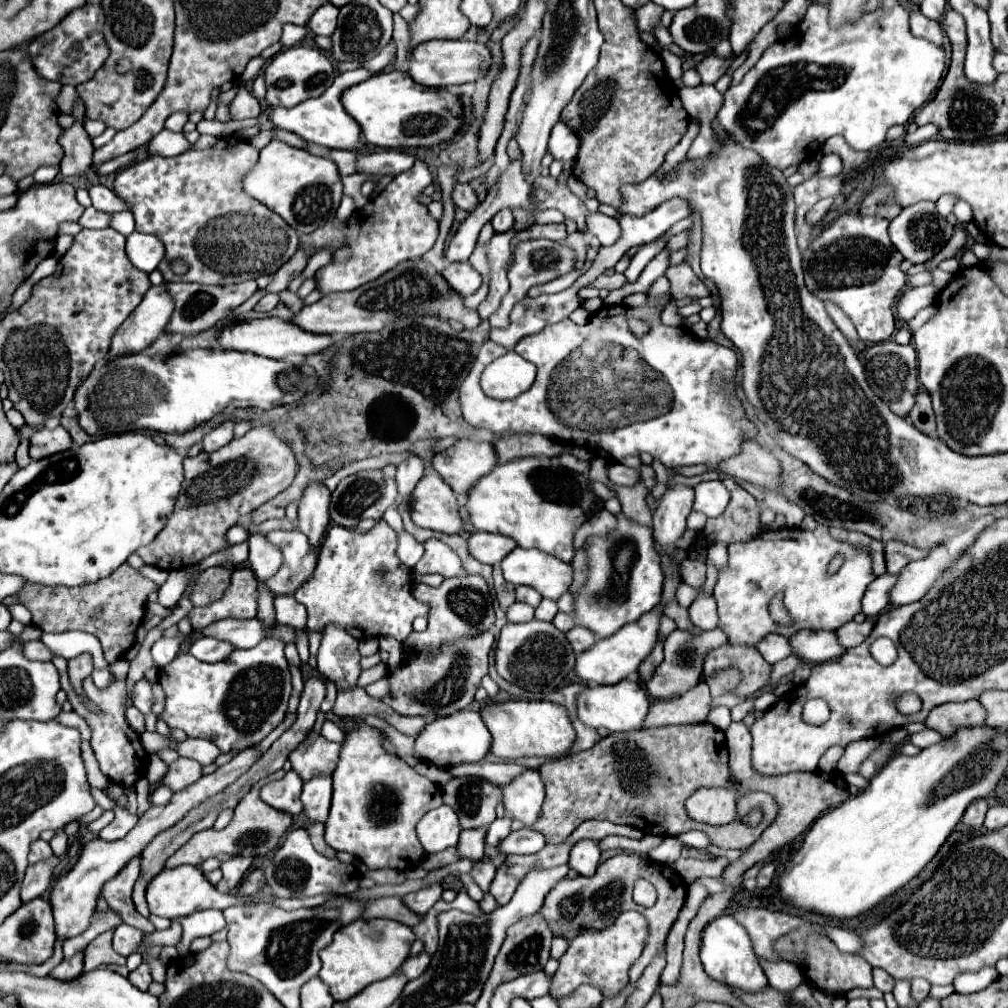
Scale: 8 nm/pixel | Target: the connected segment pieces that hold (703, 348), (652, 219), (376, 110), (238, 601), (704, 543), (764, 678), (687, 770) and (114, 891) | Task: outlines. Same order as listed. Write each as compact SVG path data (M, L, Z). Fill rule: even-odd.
M659 277L647 291L647 303L643 307L623 307L623 305L603 305L599 311L595 311L595 315L589 319L589 323L585 325L575 325L571 319L563 319L555 325L547 325L541 333L535 333L535 335L529 335L529 337L523 337L515 343L513 351L517 351L521 357L525 357L527 361L535 363L537 365L537 373L539 373L539 383L535 379L533 387L525 393L521 393L519 397L511 399L511 401L495 401L491 397L487 397L483 391L481 391L481 385L479 385L479 377L483 373L483 369L493 361L497 359L497 343L493 343L491 339L485 341L485 345L481 347L475 363L473 363L473 369L471 373L467 375L467 379L463 381L461 385L461 409L463 409L463 417L469 425L473 427L481 427L481 429L489 429L491 433L503 433L503 431L513 431L513 433L539 433L539 435L545 435L545 437L551 437L551 439L557 439L557 441L563 441L563 443L571 443L571 445L587 445L587 447L593 447L595 453L607 461L621 461L623 457L629 457L629 455L639 455L639 453L651 453L653 457L657 457L665 467L677 467L677 465L707 465L707 467L717 467L721 461L729 459L729 457L735 457L739 451L741 451L741 443L745 437L753 439L757 437L757 429L753 425L753 421L749 421L749 417L745 415L745 409L735 393L735 375L737 375L737 355L733 349L729 347L723 347L723 345L717 345L715 341L711 339L695 339L693 333L689 329L679 329L679 327L667 327L661 323L661 309L659 309L659 299L661 297L671 297L671 285L669 285L669 279L667 277ZM635 315L639 319L645 319L651 323L651 331L637 339L631 331L629 331L629 325L627 325L627 319ZM713 375L721 375L723 377L723 385L717 385L713 383Z
M673 197L673 199L667 199L667 201L663 201L657 209L653 209L651 213L647 213L647 215L643 215L643 217L631 217L631 215L625 215L619 223L621 223L621 237L617 239L617 243L615 245L611 245L611 247L605 247L605 249L601 249L599 251L599 255L597 255L597 259L595 259L595 263L591 265L591 269L589 271L585 271L585 273L581 273L581 277L575 281L575 289L579 291L581 287L587 287L595 277L599 277L603 271L607 271L607 269L613 269L615 267L615 263L631 249L631 247L639 247L639 245L645 245L645 243L651 243L655 237L659 237L661 233L665 233L667 229L671 229L677 221L681 221L681 219L685 219L685 217L689 217L691 215L691 205L689 203L685 203L685 199L681 199L681 197Z
M387 71L387 73L377 73L369 77L367 81L349 87L343 97L341 97L347 113L357 119L357 123L363 129L363 137L367 143L377 145L377 147L387 147L387 149L401 149L401 147L435 147L443 141L451 141L455 133L461 127L461 115L463 115L463 105L459 95L453 95L445 89L435 89L435 87L425 87L415 81L405 71Z
M235 569L225 595L207 607L193 607L187 615L193 629L203 629L219 619L253 619L257 615L257 579L251 569Z
M731 477L721 479L721 483L731 493L729 507L717 519L707 519L705 529L695 539L697 547L709 547L717 541L731 545L733 541L747 541L761 531L761 505L757 499L739 487Z
M721 645L705 655L703 671L705 677L711 677L717 669L729 669L735 667L741 671L743 679L737 687L737 695L751 697L755 691L767 685L771 665L761 657L761 653L755 647L749 645Z
M689 723L689 725L667 725L667 727L657 727L657 729L639 729L631 731L629 737L621 735L607 735L599 743L595 743L591 749L575 753L575 755L565 755L561 759L547 761L539 767L539 773L547 795L539 813L537 823L531 827L533 831L545 833L545 841L551 845L565 843L567 837L587 819L607 819L619 825L629 825L635 829L641 829L645 835L681 835L693 829L705 831L711 839L713 845L721 849L747 849L751 847L759 835L773 823L777 815L777 801L767 795L767 793L757 793L749 797L741 797L737 801L737 819L731 821L729 825L723 827L711 827L693 821L687 811L685 811L685 799L701 789L701 787L733 787L733 775L729 769L729 755L727 755L727 745L725 745L725 733L719 731L717 727L709 723ZM761 807L763 809L763 821L757 827L747 827L741 825L741 817L749 813L749 809Z
M135 857L115 879L111 879L105 887L103 887L103 899L109 903L109 907L121 915L123 923L139 927L143 933L153 933L155 927L151 925L149 919L141 917L135 911L135 905L131 901L131 889L133 883L139 877L139 857Z

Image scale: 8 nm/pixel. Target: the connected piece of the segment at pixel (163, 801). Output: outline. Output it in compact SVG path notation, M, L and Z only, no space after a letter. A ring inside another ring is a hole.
M157 785L155 791L153 791L153 795L151 795L151 803L153 805L167 805L169 799L171 799L171 795L173 795L173 791L169 787Z

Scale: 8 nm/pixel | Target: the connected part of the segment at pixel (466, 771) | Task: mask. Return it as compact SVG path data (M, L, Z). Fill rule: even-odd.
M481 761L481 763L465 763L465 765L445 765L445 771L449 771L453 777L481 777L483 781L489 781L497 787L507 785L513 777L517 777L525 767L517 765L517 763L489 763L489 761Z

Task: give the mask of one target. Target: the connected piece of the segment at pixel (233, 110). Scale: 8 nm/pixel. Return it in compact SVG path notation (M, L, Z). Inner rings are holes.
M241 85L233 103L229 105L229 113L231 113L231 119L235 121L241 121L241 119L249 119L249 117L257 117L261 111L259 107L259 101Z

